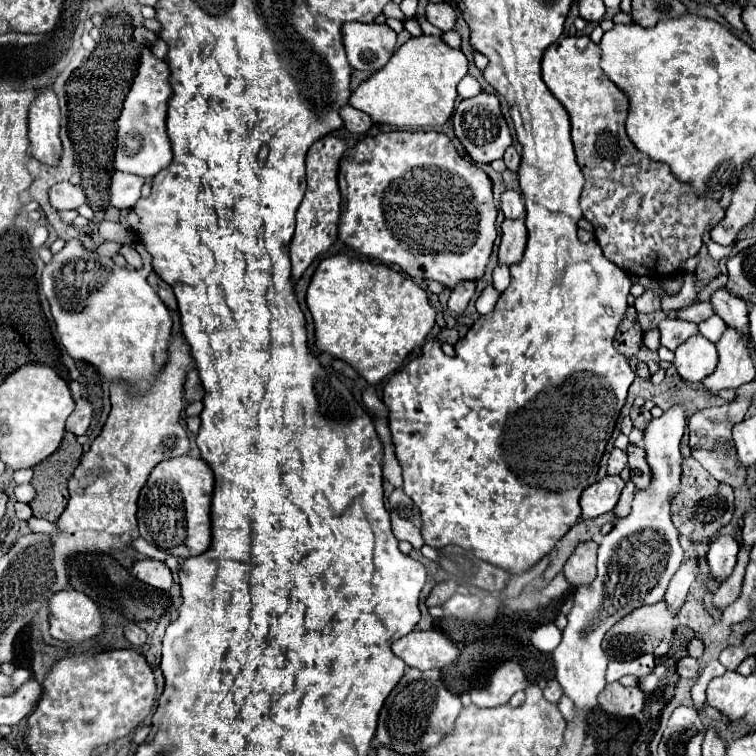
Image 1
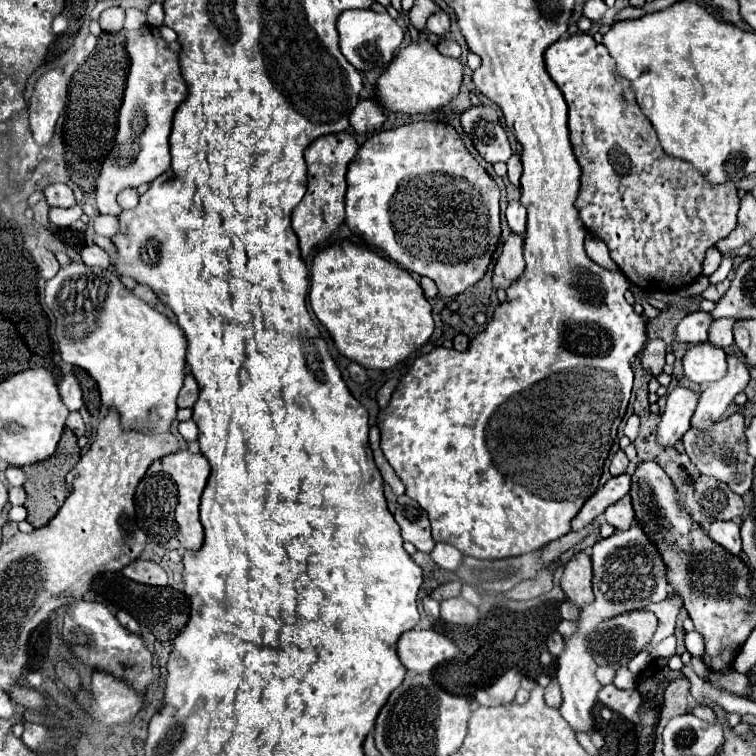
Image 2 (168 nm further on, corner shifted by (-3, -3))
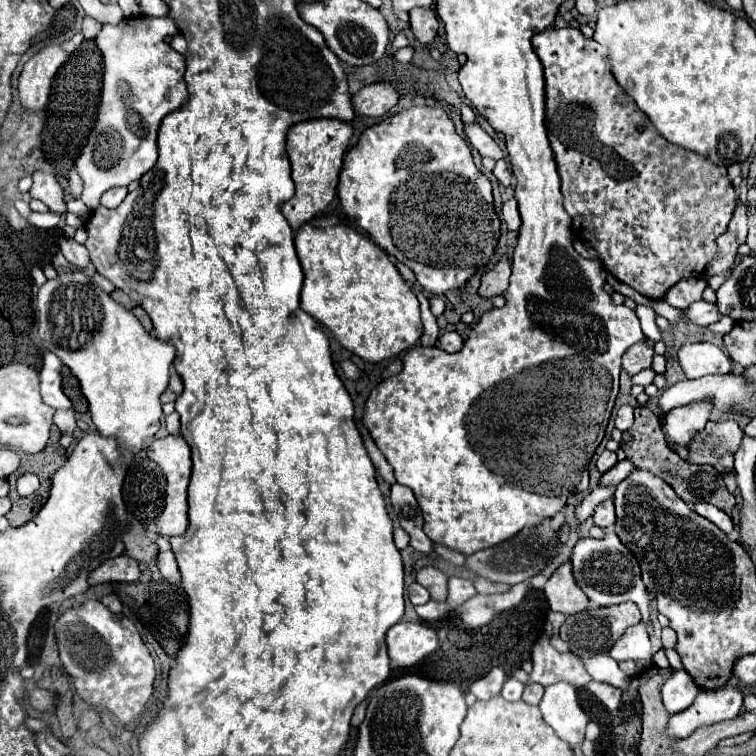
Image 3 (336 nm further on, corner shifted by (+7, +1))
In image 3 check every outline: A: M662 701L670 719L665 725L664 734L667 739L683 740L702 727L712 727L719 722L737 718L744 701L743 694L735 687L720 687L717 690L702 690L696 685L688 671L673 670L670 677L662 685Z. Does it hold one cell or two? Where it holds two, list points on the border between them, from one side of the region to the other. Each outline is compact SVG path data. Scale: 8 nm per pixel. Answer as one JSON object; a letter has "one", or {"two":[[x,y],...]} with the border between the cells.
{"A":{"two":[[701,689],[687,707],[670,715]]}}

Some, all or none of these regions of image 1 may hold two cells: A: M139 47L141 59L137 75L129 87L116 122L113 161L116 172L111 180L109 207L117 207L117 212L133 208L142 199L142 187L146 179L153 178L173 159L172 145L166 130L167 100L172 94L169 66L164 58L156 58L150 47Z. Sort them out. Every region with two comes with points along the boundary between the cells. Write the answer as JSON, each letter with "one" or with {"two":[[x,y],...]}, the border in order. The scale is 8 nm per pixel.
{"A":{"two":[[116,172],[123,171],[139,174],[145,180]]}}

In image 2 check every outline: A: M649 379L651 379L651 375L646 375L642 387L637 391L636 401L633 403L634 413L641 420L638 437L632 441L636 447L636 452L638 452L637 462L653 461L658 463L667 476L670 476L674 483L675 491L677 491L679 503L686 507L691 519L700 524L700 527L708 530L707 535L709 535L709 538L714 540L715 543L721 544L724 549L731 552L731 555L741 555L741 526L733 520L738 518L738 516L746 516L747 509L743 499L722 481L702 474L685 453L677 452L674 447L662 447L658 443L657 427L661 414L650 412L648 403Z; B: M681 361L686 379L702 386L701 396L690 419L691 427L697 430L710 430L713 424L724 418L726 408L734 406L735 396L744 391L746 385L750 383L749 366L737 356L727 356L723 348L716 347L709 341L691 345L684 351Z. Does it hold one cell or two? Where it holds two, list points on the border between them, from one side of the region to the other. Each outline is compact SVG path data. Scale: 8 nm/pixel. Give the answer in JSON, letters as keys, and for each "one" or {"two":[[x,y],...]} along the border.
{"A":{"two":[[732,521],[716,519],[709,526],[708,530]]},"B":{"two":[[727,356],[725,374],[721,378],[702,386]]}}

